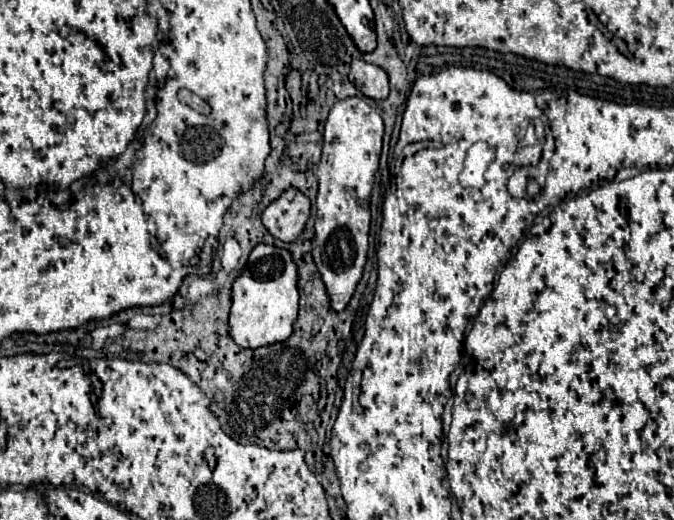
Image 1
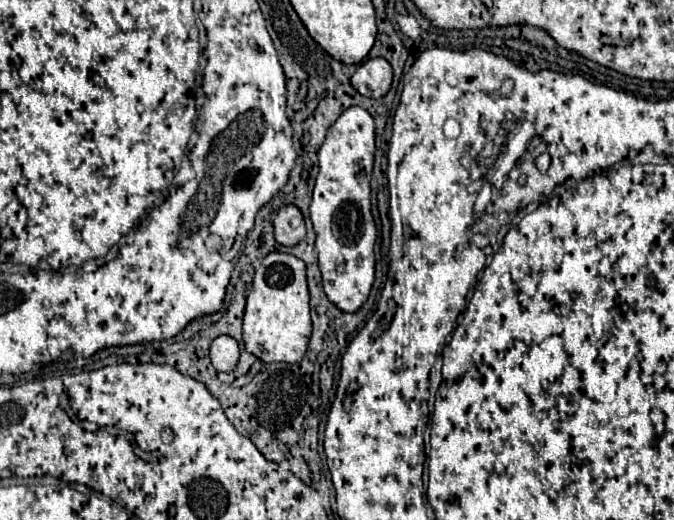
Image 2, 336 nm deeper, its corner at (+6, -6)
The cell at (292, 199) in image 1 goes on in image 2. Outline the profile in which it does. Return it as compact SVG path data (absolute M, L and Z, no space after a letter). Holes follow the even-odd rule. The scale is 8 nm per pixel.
M288 204L278 210L274 218L274 236L282 246L296 246L306 236L306 224L302 212Z

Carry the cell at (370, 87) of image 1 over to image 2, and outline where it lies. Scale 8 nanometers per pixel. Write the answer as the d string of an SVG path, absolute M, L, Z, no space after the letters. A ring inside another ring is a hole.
M368 58L352 74L352 86L368 98L386 96L392 84L392 66L386 58Z

